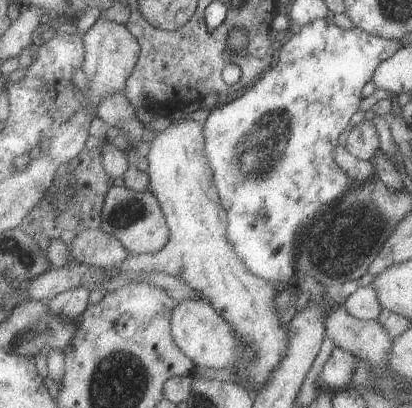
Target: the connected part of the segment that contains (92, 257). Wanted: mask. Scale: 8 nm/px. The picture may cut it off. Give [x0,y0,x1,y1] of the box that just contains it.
[72,228,132,270]

